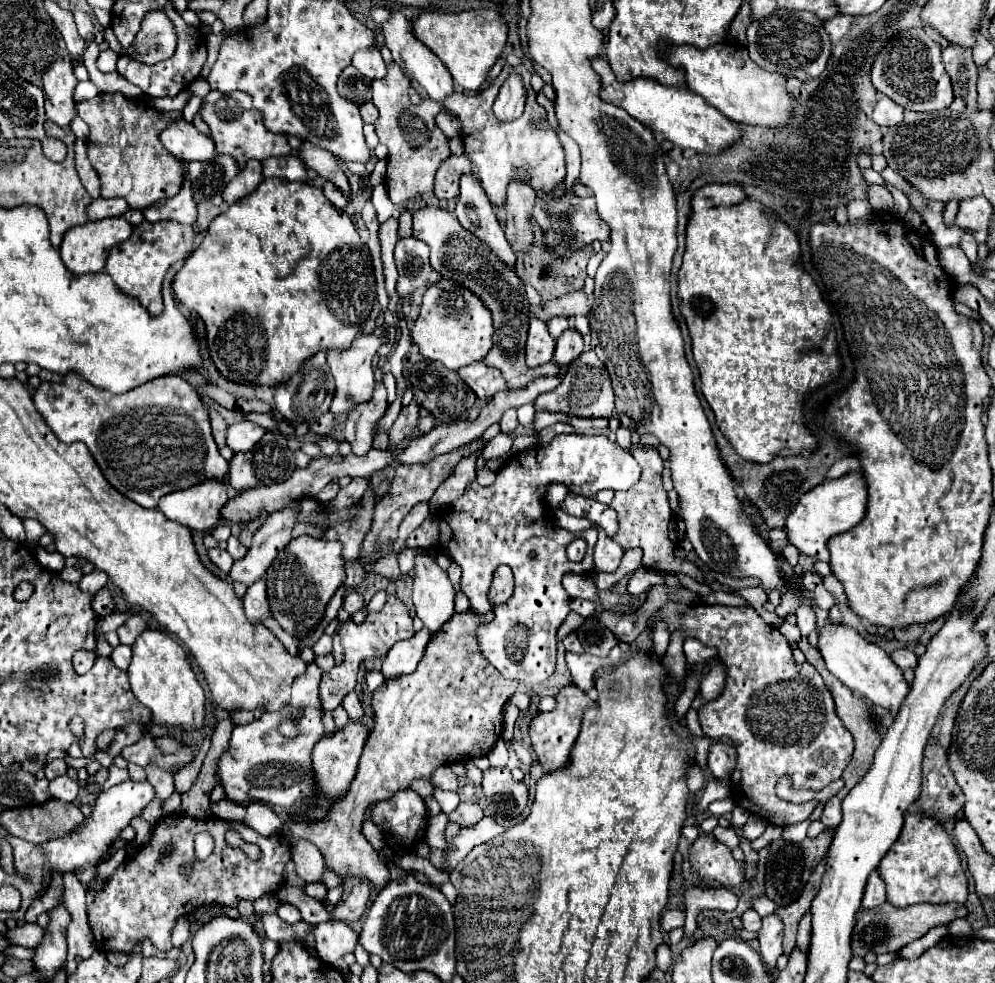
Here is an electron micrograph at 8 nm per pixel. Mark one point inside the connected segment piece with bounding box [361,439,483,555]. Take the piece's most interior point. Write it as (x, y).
(409, 485)

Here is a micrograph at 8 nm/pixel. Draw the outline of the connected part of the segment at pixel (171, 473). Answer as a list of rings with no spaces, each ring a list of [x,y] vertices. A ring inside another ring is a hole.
[[[65,375],[61,383],[43,381],[35,391],[33,401],[61,441],[85,443],[107,481],[119,493],[123,493],[125,497],[129,497],[145,509],[155,509],[163,495],[193,487],[203,479],[227,481],[229,463],[219,455],[219,449],[213,441],[207,409],[193,385],[189,385],[181,375],[161,375],[159,379],[143,383],[123,395],[99,391],[91,387],[91,383],[87,383],[85,379],[79,379],[77,375]]]

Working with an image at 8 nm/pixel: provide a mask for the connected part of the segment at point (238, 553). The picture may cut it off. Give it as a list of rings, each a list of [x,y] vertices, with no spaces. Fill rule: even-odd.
[[[229,537],[229,545],[227,545],[227,551],[229,551],[229,555],[235,559],[235,561],[239,561],[239,559],[243,559],[243,555],[247,553],[247,549],[239,543],[239,539],[237,537]]]

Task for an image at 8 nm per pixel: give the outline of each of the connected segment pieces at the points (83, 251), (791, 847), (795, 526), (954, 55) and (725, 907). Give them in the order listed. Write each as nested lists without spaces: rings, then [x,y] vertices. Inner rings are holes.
[[[111,217],[111,219],[103,219],[103,221],[87,221],[85,225],[71,227],[71,231],[67,231],[67,235],[63,237],[61,247],[59,247],[61,259],[63,259],[65,267],[71,269],[75,275],[99,273],[105,267],[105,259],[107,259],[111,247],[129,239],[131,231],[133,231],[133,225],[129,221],[125,221],[123,217]]]
[[[827,827],[819,837],[809,839],[805,837],[799,843],[791,843],[785,839],[777,839],[769,845],[769,855],[767,855],[767,873],[765,873],[765,889],[767,889],[767,897],[777,901],[779,905],[789,905],[793,903],[803,887],[807,885],[807,879],[811,877],[811,873],[815,871],[815,867],[819,865],[819,859],[827,857],[827,851],[831,847],[831,839],[835,835],[835,827]]]
[[[853,471],[839,479],[823,481],[811,491],[807,491],[787,517],[785,531],[789,535],[789,543],[795,545],[801,553],[811,555],[819,561],[827,561],[827,541],[833,535],[845,533],[859,525],[865,513],[867,513],[867,483],[861,471]]]
[[[949,45],[943,49],[943,63],[953,81],[955,97],[967,99],[967,109],[977,111],[977,67],[971,57],[971,49]]]
[[[717,887],[717,889],[691,889],[685,891],[685,905],[687,905],[687,919],[683,925],[685,937],[693,937],[695,933],[695,917],[701,909],[719,909],[719,911],[733,911],[737,907],[737,895],[731,889]]]

